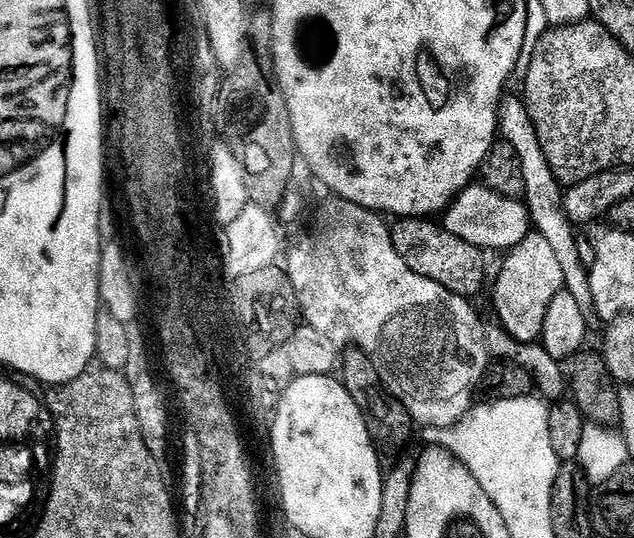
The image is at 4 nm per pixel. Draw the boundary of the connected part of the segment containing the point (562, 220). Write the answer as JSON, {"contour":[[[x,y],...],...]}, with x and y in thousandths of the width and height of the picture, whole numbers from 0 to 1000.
{"contour":[[[820,214],[817,225],[820,225],[820,232],[808,232],[808,257],[801,264],[804,273],[811,273],[811,281],[817,281],[817,296],[823,296],[823,325],[830,331],[823,374],[831,381],[838,416],[842,420],[844,431],[853,433],[861,444],[872,448],[880,481],[893,489],[894,535],[902,541],[926,539],[929,502],[923,498],[913,478],[912,441],[909,433],[902,435],[905,420],[896,409],[896,401],[890,398],[891,353],[861,296],[861,281],[855,281],[849,243],[842,236],[836,214]]]}

